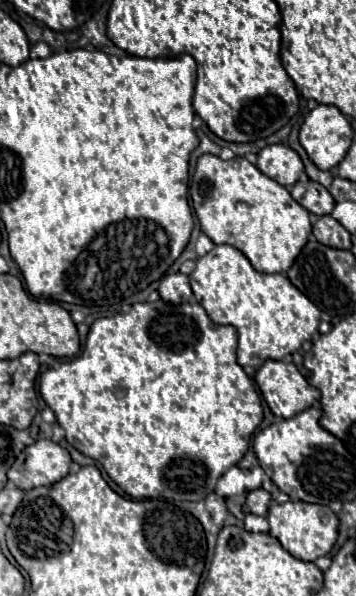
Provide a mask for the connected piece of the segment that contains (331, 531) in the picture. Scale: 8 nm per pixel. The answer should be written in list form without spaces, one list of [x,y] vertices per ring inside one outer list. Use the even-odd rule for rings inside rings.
[[[273,502],[267,518],[271,524],[269,534],[275,536],[281,542],[281,546],[299,560],[313,562],[319,556],[327,556],[339,536],[339,520],[329,506],[307,502],[285,502],[285,504]]]

